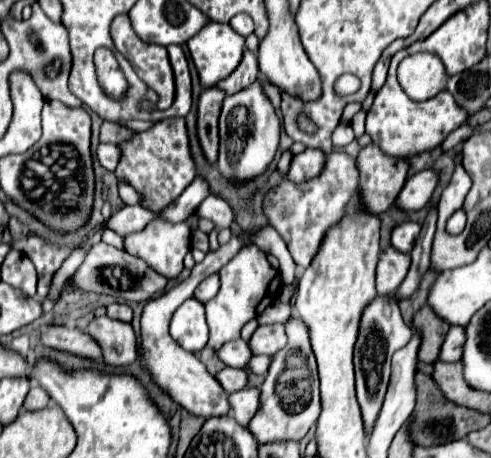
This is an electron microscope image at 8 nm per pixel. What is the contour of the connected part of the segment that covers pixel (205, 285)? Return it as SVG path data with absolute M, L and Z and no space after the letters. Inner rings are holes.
M211 274L209 278L205 278L205 280L197 286L193 298L197 298L199 302L205 304L205 302L209 302L217 292L219 292L219 276L217 276L217 274Z

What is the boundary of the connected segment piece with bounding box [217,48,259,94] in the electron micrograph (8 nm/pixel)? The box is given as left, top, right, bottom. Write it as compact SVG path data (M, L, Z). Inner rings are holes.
M245 48L243 52L243 60L239 62L239 66L235 68L235 72L231 72L231 76L227 76L225 80L221 80L217 86L221 90L225 90L227 94L235 94L243 88L247 88L259 74L259 66L257 66L257 56Z

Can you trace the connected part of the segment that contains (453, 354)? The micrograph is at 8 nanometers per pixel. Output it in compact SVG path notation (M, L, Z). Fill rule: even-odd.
M451 326L449 332L447 332L447 338L441 346L441 352L439 352L439 360L443 362L457 362L463 354L463 344L465 344L465 330L463 328L457 328L457 326Z

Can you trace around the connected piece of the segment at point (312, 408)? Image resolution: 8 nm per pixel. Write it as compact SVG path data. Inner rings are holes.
M291 316L285 322L287 344L281 348L267 370L265 382L261 384L259 410L249 422L249 430L257 442L277 442L277 440L301 440L307 430L317 422L321 404L319 404L319 376L315 354L311 352L311 342L307 336L307 326L299 316Z

